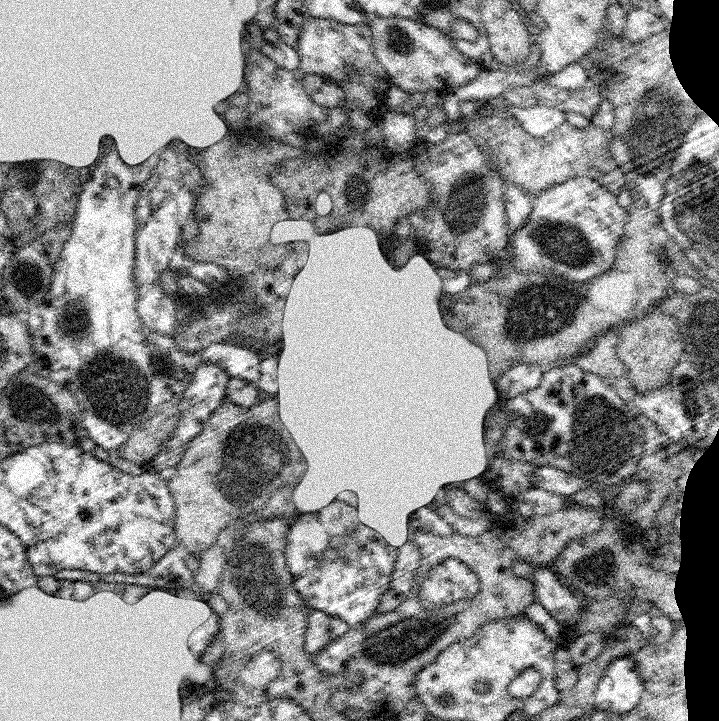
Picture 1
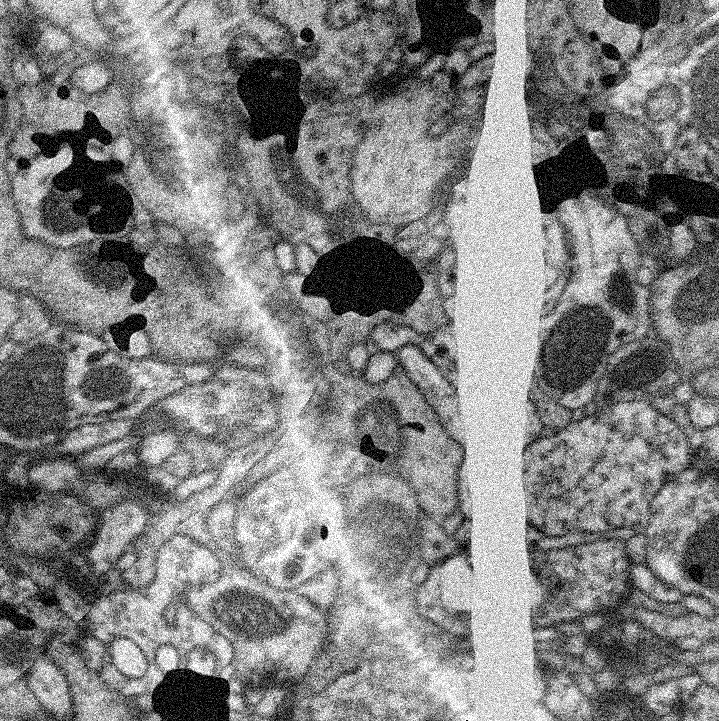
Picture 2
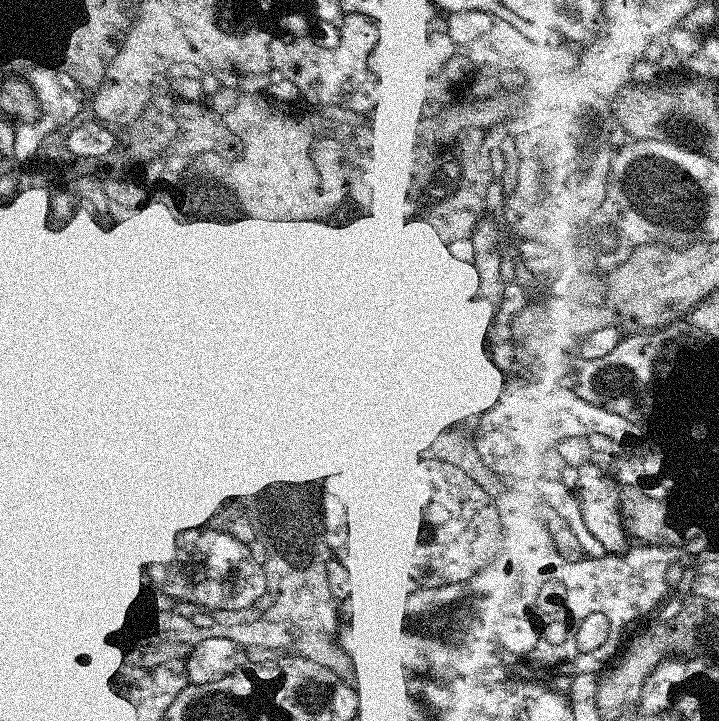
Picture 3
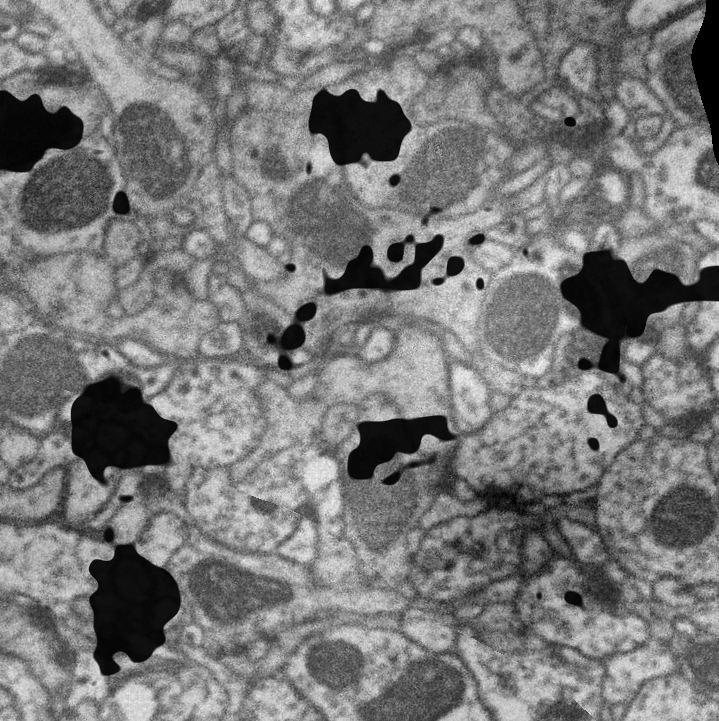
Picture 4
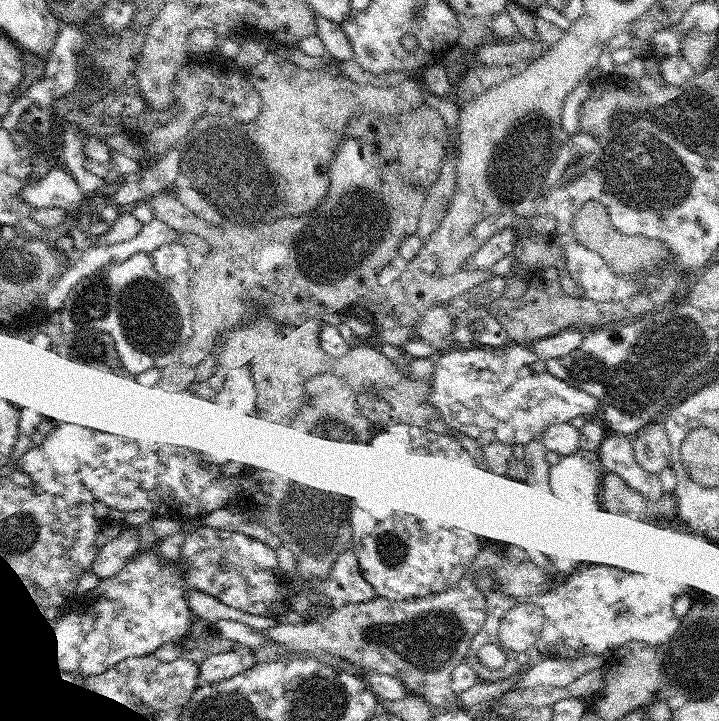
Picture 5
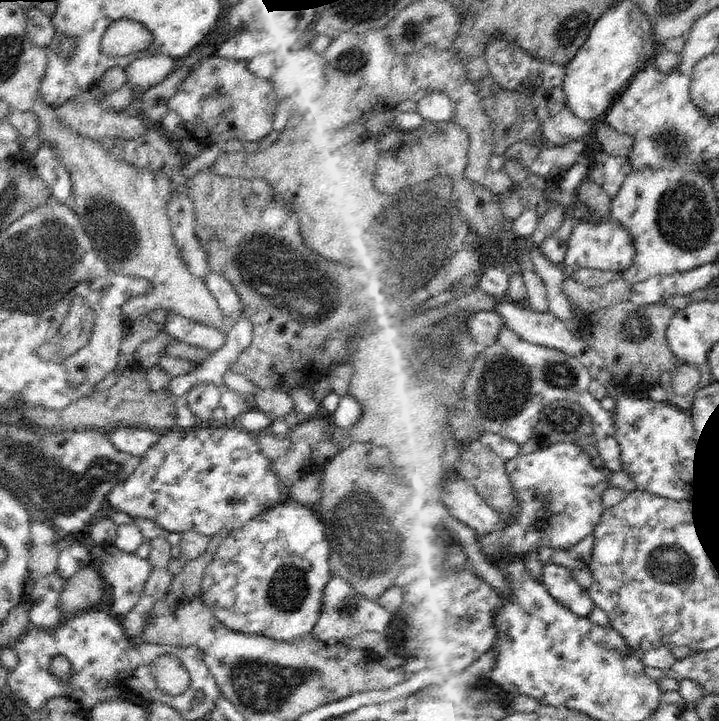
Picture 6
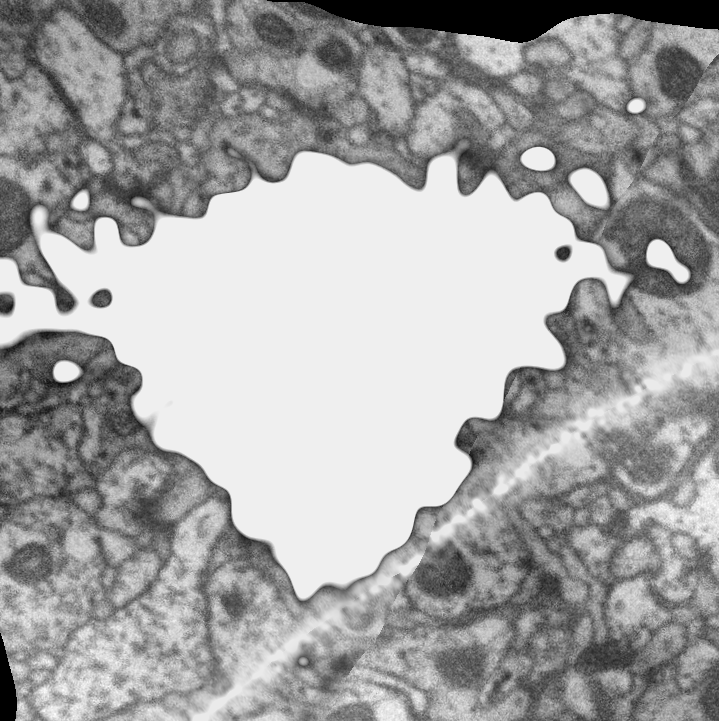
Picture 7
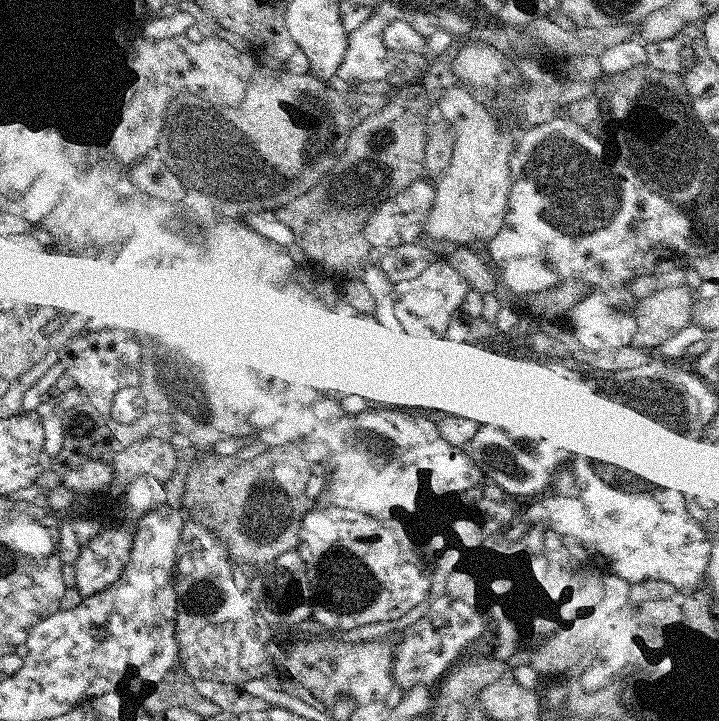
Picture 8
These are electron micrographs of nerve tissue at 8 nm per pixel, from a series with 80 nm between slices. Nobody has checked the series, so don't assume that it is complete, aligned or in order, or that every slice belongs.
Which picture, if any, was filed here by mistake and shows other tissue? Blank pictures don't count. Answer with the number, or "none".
none

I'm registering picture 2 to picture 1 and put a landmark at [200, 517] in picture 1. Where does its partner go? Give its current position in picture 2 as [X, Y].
[436, 487]

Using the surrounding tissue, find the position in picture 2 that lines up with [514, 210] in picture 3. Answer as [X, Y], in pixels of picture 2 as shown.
[229, 211]

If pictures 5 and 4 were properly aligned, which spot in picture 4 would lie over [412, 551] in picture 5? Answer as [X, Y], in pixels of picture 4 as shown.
[244, 502]

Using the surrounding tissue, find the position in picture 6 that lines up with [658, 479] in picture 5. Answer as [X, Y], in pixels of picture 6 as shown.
[35, 580]

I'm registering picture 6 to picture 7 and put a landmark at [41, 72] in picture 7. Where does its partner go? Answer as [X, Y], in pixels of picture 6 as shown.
[643, 71]

